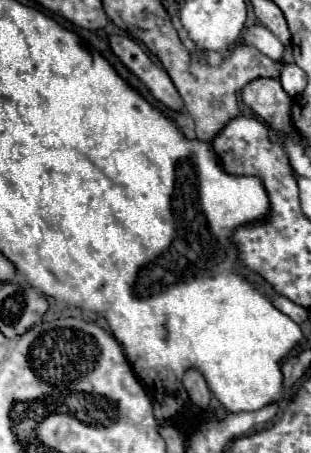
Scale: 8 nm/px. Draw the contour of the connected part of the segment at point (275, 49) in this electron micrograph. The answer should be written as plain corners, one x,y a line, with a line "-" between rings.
253,25
253,27
247,29
247,33
249,33
249,43
253,47
257,47
263,55
267,55
273,61
281,59
281,55
283,55
283,43
267,27

